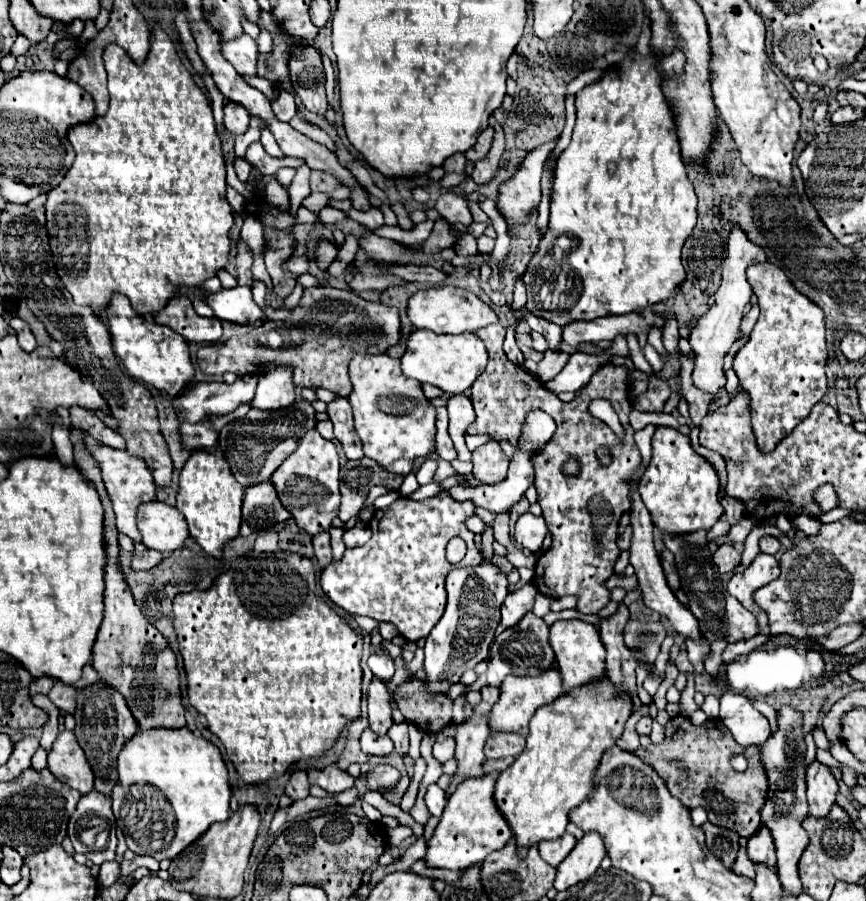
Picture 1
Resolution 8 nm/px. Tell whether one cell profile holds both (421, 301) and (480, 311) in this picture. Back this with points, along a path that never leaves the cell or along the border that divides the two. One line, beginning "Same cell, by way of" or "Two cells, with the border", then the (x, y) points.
Same cell, by way of (451, 312)

